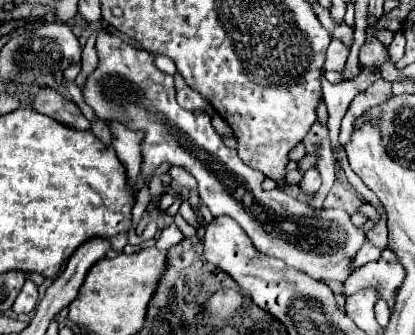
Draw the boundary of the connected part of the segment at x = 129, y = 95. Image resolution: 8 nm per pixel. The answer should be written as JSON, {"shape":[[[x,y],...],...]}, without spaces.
{"shape":[[[100,30],[96,36],[96,52],[98,52],[100,66],[86,80],[86,86],[82,90],[84,100],[100,120],[106,120],[106,122],[118,120],[118,122],[126,124],[128,128],[144,132],[144,140],[142,140],[142,176],[144,178],[150,176],[162,162],[170,162],[170,164],[178,164],[178,166],[186,168],[196,178],[200,200],[208,206],[208,210],[214,216],[234,218],[240,224],[240,228],[250,236],[250,240],[254,242],[258,252],[280,258],[286,266],[296,268],[296,270],[312,276],[314,280],[320,280],[320,282],[334,280],[334,282],[342,282],[342,284],[346,282],[346,278],[354,270],[354,264],[352,264],[354,256],[366,242],[364,232],[352,224],[350,214],[346,210],[312,208],[308,202],[296,200],[278,188],[266,192],[262,188],[262,180],[264,180],[262,174],[250,170],[250,166],[240,162],[236,150],[230,150],[224,146],[222,138],[218,136],[218,132],[214,130],[214,126],[210,122],[210,116],[204,112],[198,114],[198,112],[184,110],[176,102],[174,78],[160,72],[154,66],[154,62],[152,62],[154,56],[150,52],[128,44],[120,36],[114,36],[106,30]]]}

